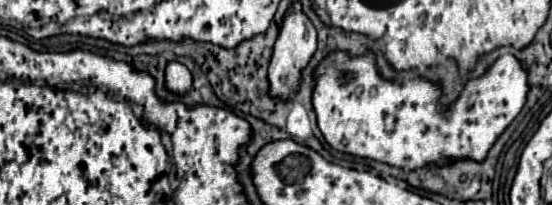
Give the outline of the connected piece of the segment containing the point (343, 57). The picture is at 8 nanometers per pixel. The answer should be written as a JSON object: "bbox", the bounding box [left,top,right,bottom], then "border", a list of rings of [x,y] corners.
{"bbox":[312,50,528,170],"border":[[[336,50],[314,68],[312,104],[320,122],[320,132],[334,150],[370,158],[402,170],[416,170],[424,166],[446,166],[446,162],[458,162],[462,158],[484,162],[498,136],[520,114],[526,104],[528,90],[528,70],[514,54],[504,54],[494,60],[480,78],[468,80],[462,94],[448,106],[448,110],[440,110],[442,86],[438,86],[438,82],[416,78],[416,82],[394,84],[378,74],[376,56],[372,52],[366,52],[364,56],[350,56],[346,50]]]}

